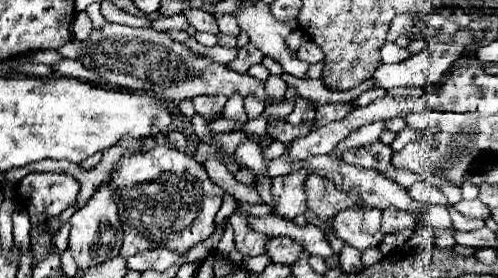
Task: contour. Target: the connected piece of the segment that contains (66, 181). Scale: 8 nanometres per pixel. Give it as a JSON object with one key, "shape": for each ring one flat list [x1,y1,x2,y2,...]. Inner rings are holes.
{"shape":[[32,172,16,186,16,194,20,202,24,202,32,226,46,224,48,220,60,216,76,202,78,192,80,184,70,174]]}

